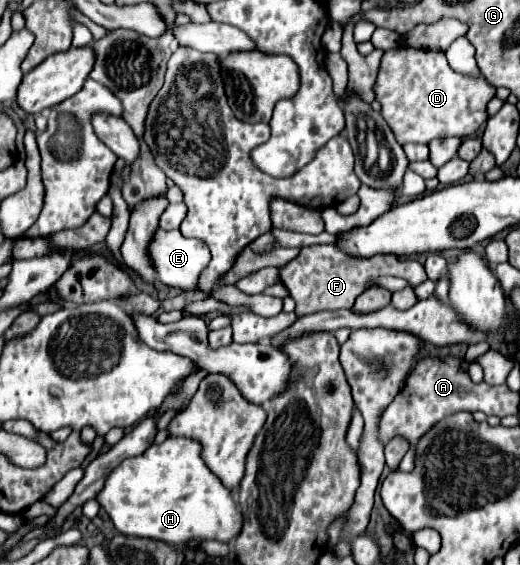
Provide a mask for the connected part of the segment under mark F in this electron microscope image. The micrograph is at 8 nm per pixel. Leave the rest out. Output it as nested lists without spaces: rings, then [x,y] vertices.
[[[335,246],[325,248],[325,268],[281,268],[279,276],[281,276],[281,282],[289,290],[289,296],[297,304],[295,314],[299,318],[319,312],[319,310],[351,308],[355,298],[363,294],[365,288],[371,288],[379,276],[399,276],[415,286],[427,280],[423,264],[419,264],[417,260],[405,260],[393,254],[381,254],[373,258],[351,258]]]

